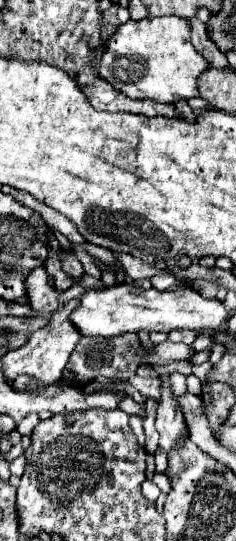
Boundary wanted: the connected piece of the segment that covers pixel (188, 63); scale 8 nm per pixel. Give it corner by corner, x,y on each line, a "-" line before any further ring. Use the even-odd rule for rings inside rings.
165,16
165,18
145,18
145,20
129,20
117,28
117,32
103,44
101,60
97,62
97,76
109,82
115,90
127,94
129,98
151,98
165,104
175,104
177,100
189,100
199,96
197,78
209,66
209,62
193,48
191,44
191,28
185,18

